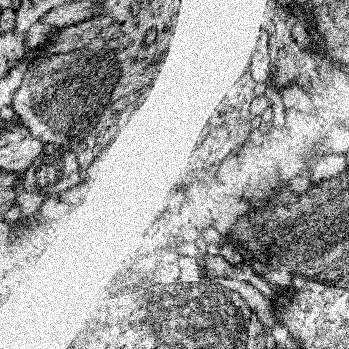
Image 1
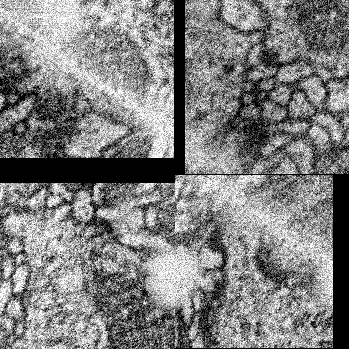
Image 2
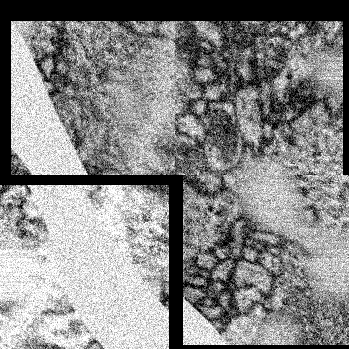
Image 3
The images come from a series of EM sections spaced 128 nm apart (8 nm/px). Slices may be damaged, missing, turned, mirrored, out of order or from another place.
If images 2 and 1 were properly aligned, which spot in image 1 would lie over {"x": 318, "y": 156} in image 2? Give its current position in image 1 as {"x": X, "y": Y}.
{"x": 329, "y": 180}

